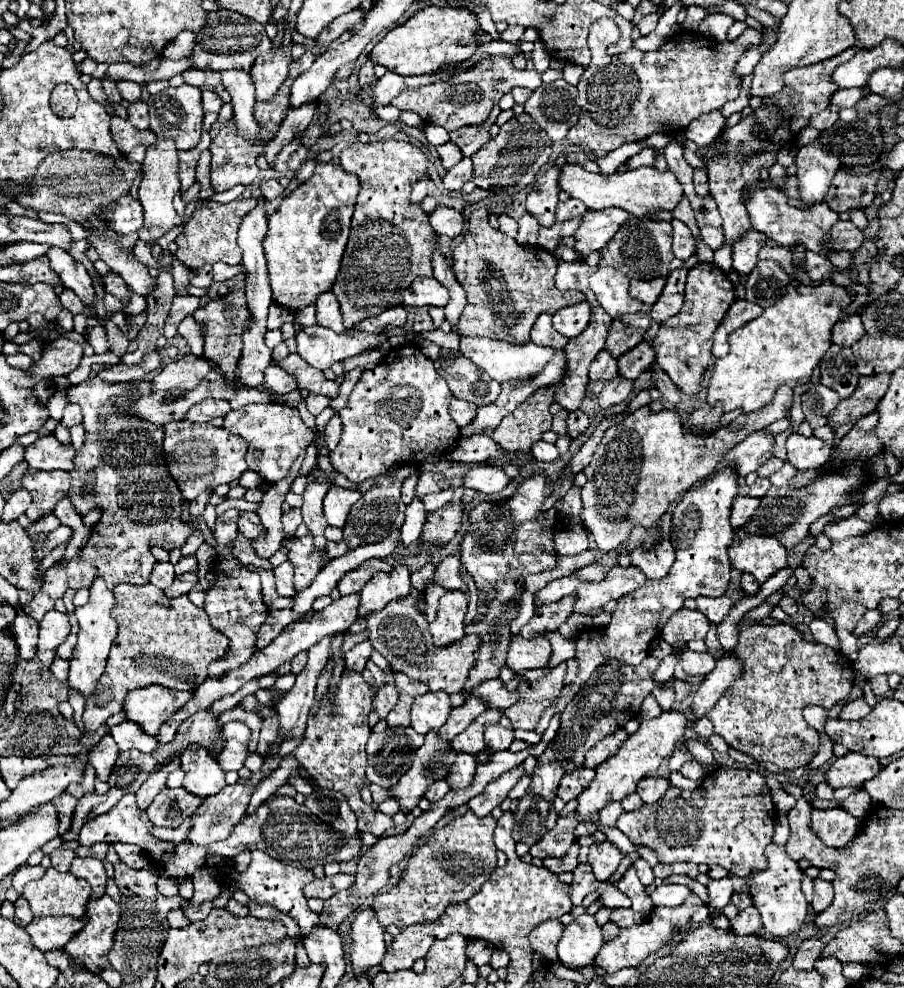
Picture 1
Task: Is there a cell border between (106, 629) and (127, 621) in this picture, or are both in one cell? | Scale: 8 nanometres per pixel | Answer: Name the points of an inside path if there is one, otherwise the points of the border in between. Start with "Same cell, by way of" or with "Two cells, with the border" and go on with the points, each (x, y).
Two cells, with the border (98, 683), (106, 669), (111, 647), (119, 630), (116, 620), (111, 615), (115, 604), (113, 589)

